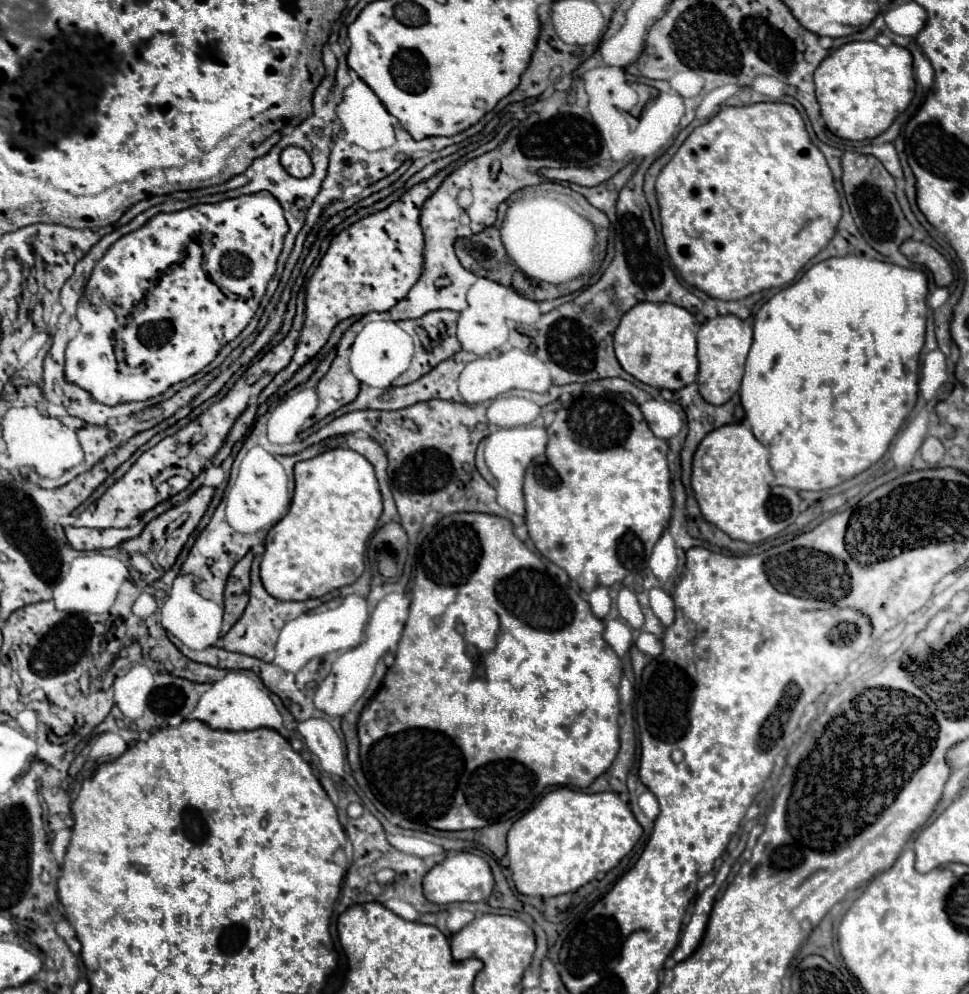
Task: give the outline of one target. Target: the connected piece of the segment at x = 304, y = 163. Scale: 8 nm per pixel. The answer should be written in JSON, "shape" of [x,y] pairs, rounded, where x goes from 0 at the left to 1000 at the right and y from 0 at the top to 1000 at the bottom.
{"shape":[[[295,148],[289,156],[289,164],[301,178],[318,178],[322,174],[322,162],[310,148]]]}

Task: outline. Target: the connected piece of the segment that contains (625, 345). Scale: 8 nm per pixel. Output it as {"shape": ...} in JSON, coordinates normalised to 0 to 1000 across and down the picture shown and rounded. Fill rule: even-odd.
{"shape":[[[658,305],[652,309],[640,323],[636,335],[634,335],[634,353],[636,361],[640,363],[642,371],[656,379],[658,383],[679,389],[679,391],[691,391],[700,393],[708,387],[712,387],[720,377],[720,333],[722,327],[717,320],[706,311],[696,305]]]}

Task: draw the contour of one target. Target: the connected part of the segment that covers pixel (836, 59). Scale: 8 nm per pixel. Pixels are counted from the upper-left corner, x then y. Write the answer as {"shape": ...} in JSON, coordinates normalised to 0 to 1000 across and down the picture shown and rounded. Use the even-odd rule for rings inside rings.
{"shape":[[[879,41],[861,49],[844,65],[840,84],[852,128],[877,142],[900,140],[912,134],[939,106],[945,90],[939,51],[923,43],[910,47],[904,41]]]}

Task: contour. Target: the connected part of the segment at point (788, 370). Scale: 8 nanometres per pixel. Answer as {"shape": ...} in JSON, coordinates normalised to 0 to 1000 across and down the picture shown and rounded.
{"shape":[[[873,257],[838,267],[821,285],[784,309],[778,319],[778,343],[765,385],[769,419],[764,426],[793,450],[801,488],[821,494],[857,492],[910,462],[945,407],[956,297],[958,279],[954,273]]]}

